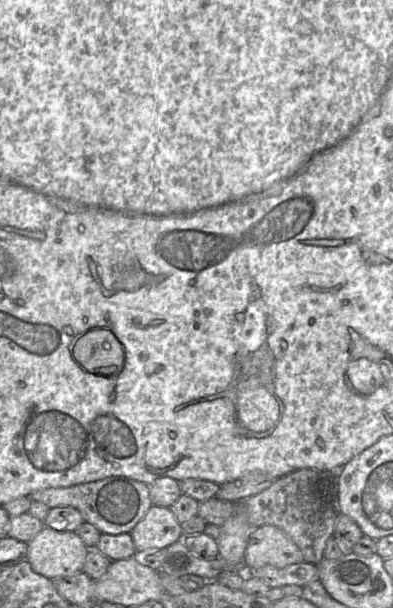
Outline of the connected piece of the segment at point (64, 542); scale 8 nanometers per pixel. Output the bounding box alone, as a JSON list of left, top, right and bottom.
[27,526,89,579]

